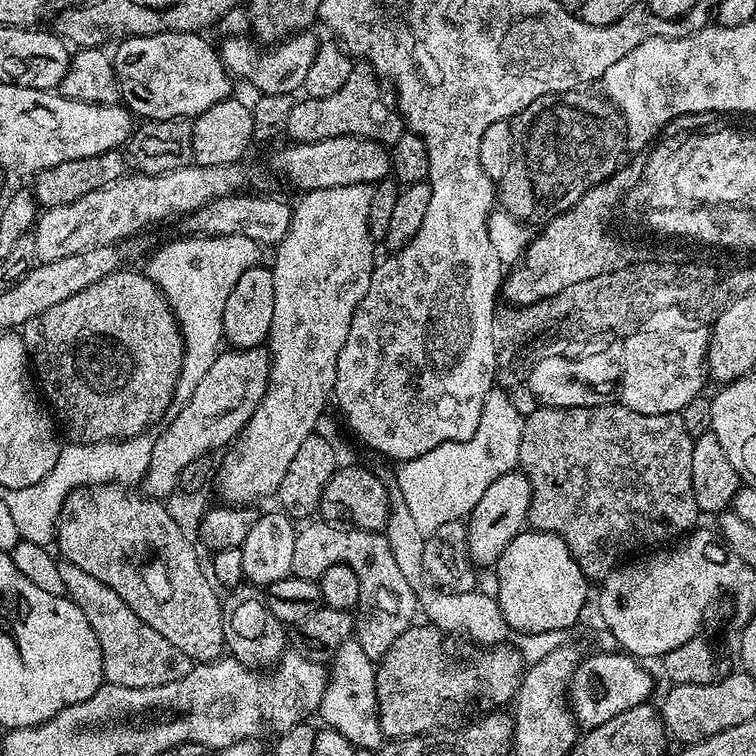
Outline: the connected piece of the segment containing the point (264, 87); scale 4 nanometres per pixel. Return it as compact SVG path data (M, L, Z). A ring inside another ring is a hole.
M315 31L295 32L271 46L260 47L251 35L232 36L229 40L219 41L218 51L222 62L237 81L252 80L260 94L286 94L292 96L303 89L306 73L318 54L322 40L315 36ZM240 79L240 80L239 80Z

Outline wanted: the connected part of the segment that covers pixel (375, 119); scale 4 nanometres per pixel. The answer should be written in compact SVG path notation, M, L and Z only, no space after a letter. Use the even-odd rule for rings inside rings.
M353 63L350 78L334 94L327 98L300 98L293 103L288 119L286 136L297 144L309 144L335 136L359 136L365 140L376 140L390 146L402 138L406 130L400 108L396 104L395 91L376 75L371 64Z

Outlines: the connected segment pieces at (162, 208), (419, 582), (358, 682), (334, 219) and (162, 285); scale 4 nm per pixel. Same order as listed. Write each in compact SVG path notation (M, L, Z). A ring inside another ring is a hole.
M193 162L182 166L182 170L170 170L166 174L125 174L118 182L102 186L102 190L90 190L90 194L86 194L86 198L78 198L78 202L45 208L37 215L34 225L37 261L42 264L58 262L58 258L82 254L82 250L97 248L100 244L116 244L142 231L147 224L156 224L167 216L183 217L206 206L211 200L239 193L247 189L244 187L256 176L255 170L246 165L241 162L202 166Z
M393 491L390 496L390 507L388 513L388 524L384 535L390 542L390 550L393 551L394 562L398 570L404 575L410 588L414 590L419 613L427 623L432 623L440 631L451 634L451 632L466 632L472 639L478 641L479 645L491 646L494 644L507 643L512 635L512 629L506 622L505 615L501 612L501 606L495 595L484 594L482 590L475 592L447 592L440 589L425 573L425 566L422 565L422 554L425 553L425 536L415 525L415 519L411 517L402 500L400 492Z
M354 638L342 642L331 661L328 685L322 694L318 716L324 719L323 723L327 727L338 730L338 734L342 734L356 748L375 750L385 743L376 697L376 664Z
M351 184L350 186L334 186L333 188L305 192L299 197L300 201L295 201L290 230L286 230L286 238L282 238L282 242L275 245L274 252L276 252L276 257L270 261L270 267L274 274L274 322L270 322L270 334L266 341L268 355L272 358L266 394L262 398L258 410L254 410L250 422L246 422L246 426L239 436L236 437L234 443L223 453L223 456L225 455L224 461L221 464L219 461L218 475L214 480L214 488L220 491L220 496L224 499L221 501L225 505L252 506L257 503L255 500L264 500L267 496L275 497L280 491L280 483L286 475L290 462L294 459L294 453L298 451L298 446L302 446L302 442L306 442L306 438L317 431L316 423L319 422L320 415L323 414L328 400L330 404L330 397L333 395L336 386L338 354L342 354L342 346L346 342L346 334L350 334L350 322L354 318L354 310L358 306L358 302L362 302L362 298L366 298L366 290L370 290L370 278L372 277L372 269L374 267L374 259L372 260L374 241L368 225L371 193L371 184Z
M188 234L185 237L185 240L172 240L162 245L149 258L146 267L146 275L162 290L172 307L184 339L184 361L174 397L177 405L188 401L190 394L194 394L194 386L202 382L206 370L220 357L225 343L222 310L226 310L226 298L230 298L230 290L234 290L234 282L238 282L246 270L261 263L262 252L261 245L241 236Z

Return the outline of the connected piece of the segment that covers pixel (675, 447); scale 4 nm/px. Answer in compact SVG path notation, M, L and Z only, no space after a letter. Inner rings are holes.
M609 402L589 408L545 408L536 406L533 409L532 413L527 413L524 416L518 465L519 471L523 472L532 487L532 501L528 511L527 527L537 532L549 532L558 538L562 538L562 542L566 542L574 562L578 562L582 574L589 582L604 581L628 556L626 555L627 552L632 552L635 548L644 548L647 544L656 544L652 546L667 545L697 527L698 521L696 519L701 519L702 513L698 502L694 498L694 486L692 485L692 467L694 466L694 446L692 442L694 438L690 434L686 434L686 425L682 423L682 418L678 412L638 414L619 402Z

